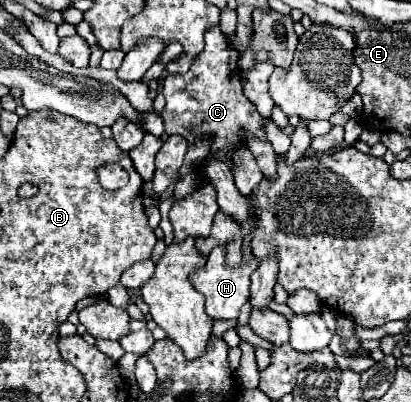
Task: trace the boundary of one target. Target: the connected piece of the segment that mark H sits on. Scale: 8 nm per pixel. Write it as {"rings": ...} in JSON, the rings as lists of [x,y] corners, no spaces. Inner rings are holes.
{"rings":[[[226,246],[214,248],[208,256],[208,262],[204,268],[196,270],[190,274],[190,282],[194,288],[198,288],[198,292],[202,292],[206,296],[206,312],[212,318],[238,318],[238,312],[242,308],[244,302],[248,302],[248,284],[250,284],[250,274],[258,268],[258,258],[252,258],[250,262],[240,262],[238,266],[230,268],[226,262]]]}

